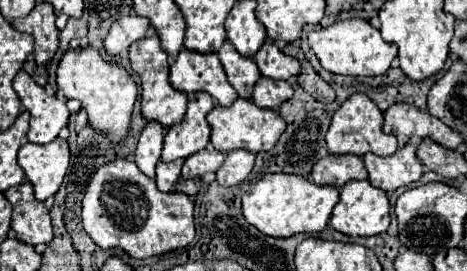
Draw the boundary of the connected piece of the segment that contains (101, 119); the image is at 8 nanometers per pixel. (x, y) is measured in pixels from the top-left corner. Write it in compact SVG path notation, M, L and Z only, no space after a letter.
M91 46L85 50L67 50L57 68L57 88L67 100L81 102L93 130L101 132L111 144L123 144L131 126L133 104L137 100L137 84L125 68L105 62Z

